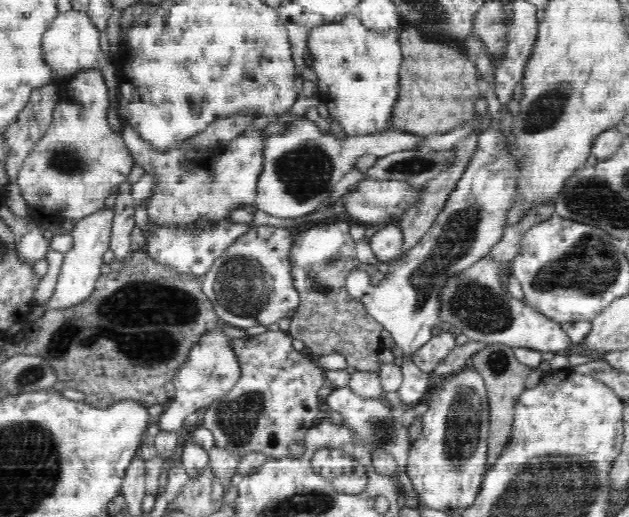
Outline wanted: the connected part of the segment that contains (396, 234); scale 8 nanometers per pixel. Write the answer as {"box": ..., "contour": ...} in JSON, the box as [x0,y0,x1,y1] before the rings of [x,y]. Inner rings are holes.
{"box":[367,226,404,265],"contour":[[[384,226],[368,238],[367,246],[380,263],[389,265],[404,255],[403,235],[399,226]]]}

